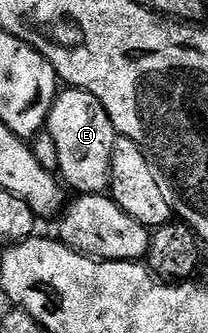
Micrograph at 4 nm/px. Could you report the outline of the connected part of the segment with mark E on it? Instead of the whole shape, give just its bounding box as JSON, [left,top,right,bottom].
[46,87,118,195]

